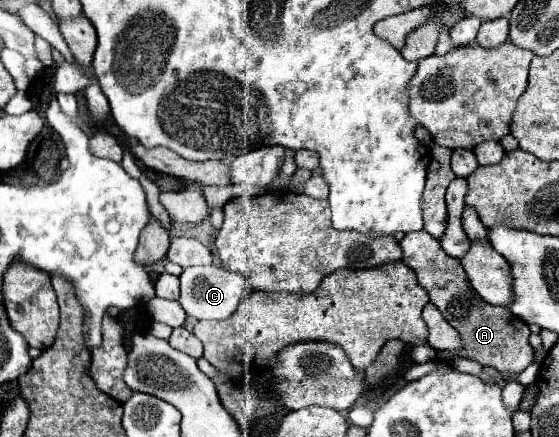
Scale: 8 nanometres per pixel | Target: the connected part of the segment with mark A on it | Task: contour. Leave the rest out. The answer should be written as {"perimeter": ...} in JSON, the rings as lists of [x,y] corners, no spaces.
{"perimeter":[[[427,231],[407,233],[401,239],[403,249],[403,261],[407,267],[411,267],[417,275],[417,283],[429,293],[431,303],[445,315],[445,319],[451,323],[451,327],[457,329],[463,343],[463,357],[475,359],[481,365],[495,367],[497,371],[509,375],[507,385],[502,388],[503,403],[506,407],[517,409],[523,397],[525,387],[515,381],[515,375],[521,373],[535,357],[531,345],[529,345],[529,327],[521,319],[515,319],[515,315],[505,307],[493,307],[485,303],[469,285],[467,275],[459,263],[459,259],[449,257],[439,241],[431,237]]]}

